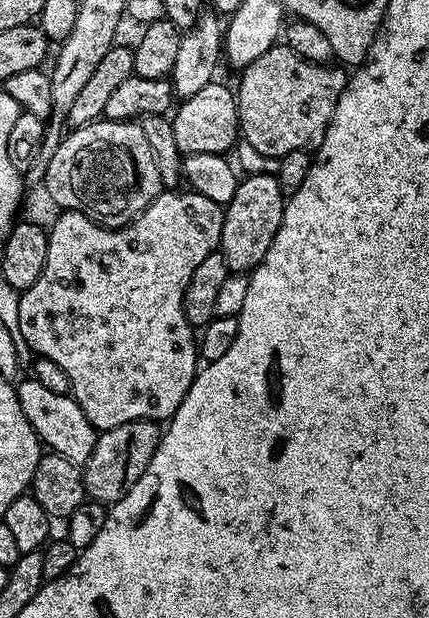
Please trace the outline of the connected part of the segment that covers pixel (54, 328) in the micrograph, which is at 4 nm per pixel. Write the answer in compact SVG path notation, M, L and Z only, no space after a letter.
M163 192L150 203L147 210L139 214L133 222L116 230L107 230L105 226L95 224L81 210L62 210L55 220L54 227L48 230L48 256L44 264L44 272L40 272L40 280L32 284L32 288L21 291L20 304L20 338L35 350L39 358L47 358L67 373L71 382L70 394L84 408L84 416L94 425L95 430L111 430L125 422L135 422L141 418L151 420L169 420L173 418L176 408L190 391L194 376L200 369L200 346L196 341L195 327L190 325L188 316L184 314L184 292L188 288L188 280L192 280L192 272L222 241L223 207L214 203L202 194L174 194L178 192Z

